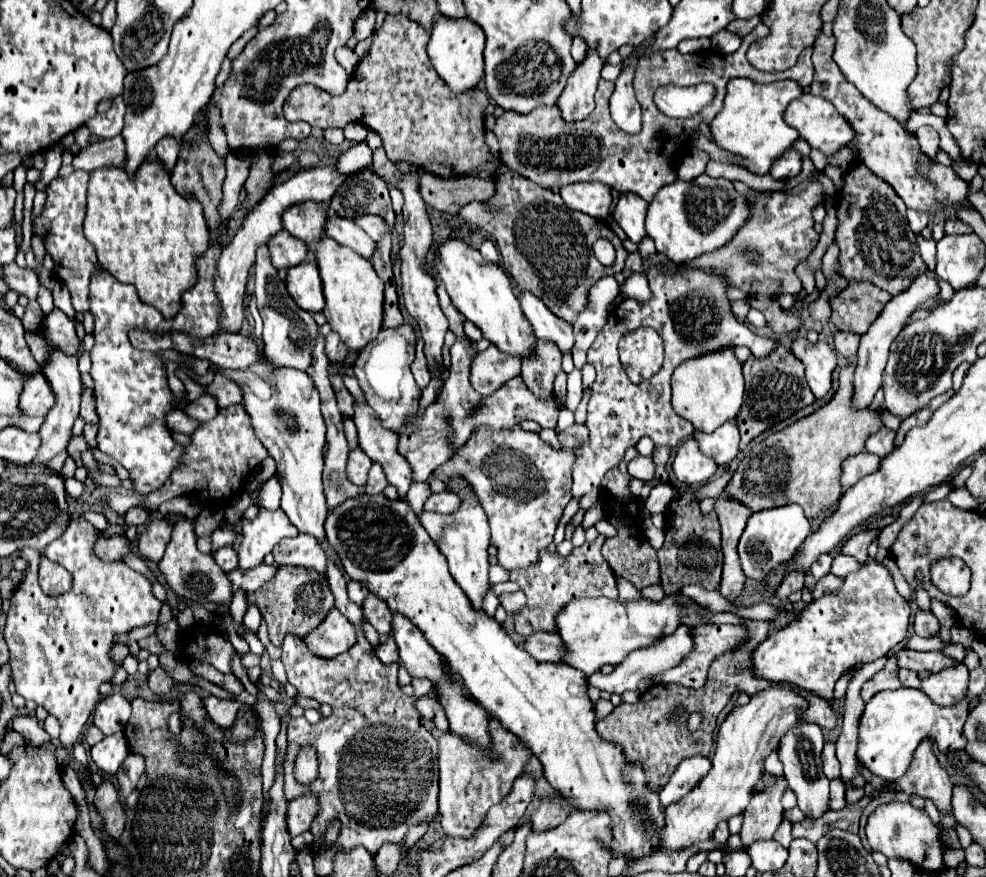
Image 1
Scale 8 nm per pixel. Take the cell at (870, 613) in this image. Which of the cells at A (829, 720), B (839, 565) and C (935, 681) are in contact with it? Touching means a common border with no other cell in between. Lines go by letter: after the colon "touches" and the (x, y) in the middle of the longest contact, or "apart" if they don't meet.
A: touches (812, 693)
B: touches (851, 571)
C: apart

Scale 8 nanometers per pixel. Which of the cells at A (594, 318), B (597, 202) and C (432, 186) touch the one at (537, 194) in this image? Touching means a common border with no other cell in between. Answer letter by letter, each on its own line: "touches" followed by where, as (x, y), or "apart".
A: touches (587, 296)
B: touches (578, 210)
C: touches (480, 201)

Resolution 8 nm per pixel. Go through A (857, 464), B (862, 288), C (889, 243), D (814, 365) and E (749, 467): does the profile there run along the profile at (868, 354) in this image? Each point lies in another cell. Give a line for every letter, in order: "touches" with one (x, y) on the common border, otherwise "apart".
A: apart
B: touches (875, 317)
C: touches (909, 284)
D: apart
E: touches (852, 393)

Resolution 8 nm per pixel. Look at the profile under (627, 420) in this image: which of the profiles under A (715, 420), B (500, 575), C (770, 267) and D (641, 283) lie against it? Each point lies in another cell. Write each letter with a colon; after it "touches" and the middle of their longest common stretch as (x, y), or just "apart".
A: touches (671, 383)
B: apart
C: touches (708, 269)
D: touches (649, 290)

